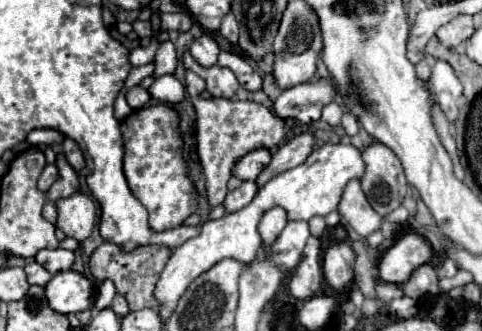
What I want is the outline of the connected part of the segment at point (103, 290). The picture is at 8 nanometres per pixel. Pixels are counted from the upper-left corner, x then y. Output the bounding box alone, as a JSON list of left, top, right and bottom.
[95,280,115,310]

